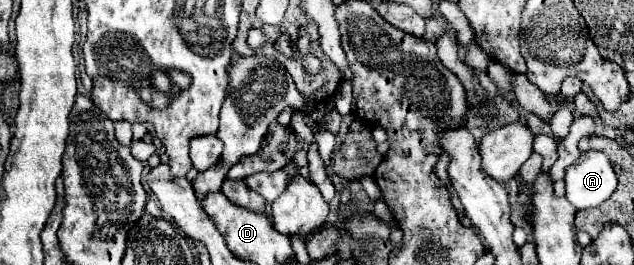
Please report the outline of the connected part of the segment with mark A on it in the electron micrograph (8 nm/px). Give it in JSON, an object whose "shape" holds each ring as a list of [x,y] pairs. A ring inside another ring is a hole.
{"shape":[[[585,151],[565,171],[565,197],[575,209],[601,205],[617,187],[617,177],[605,153]]]}

